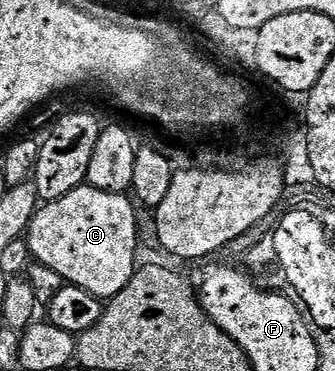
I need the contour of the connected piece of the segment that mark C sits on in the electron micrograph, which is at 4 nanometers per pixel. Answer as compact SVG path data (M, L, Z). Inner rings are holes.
M91 186L41 203L26 233L35 263L50 266L65 282L94 294L101 302L111 300L130 282L138 267L136 212L131 203L127 195Z

